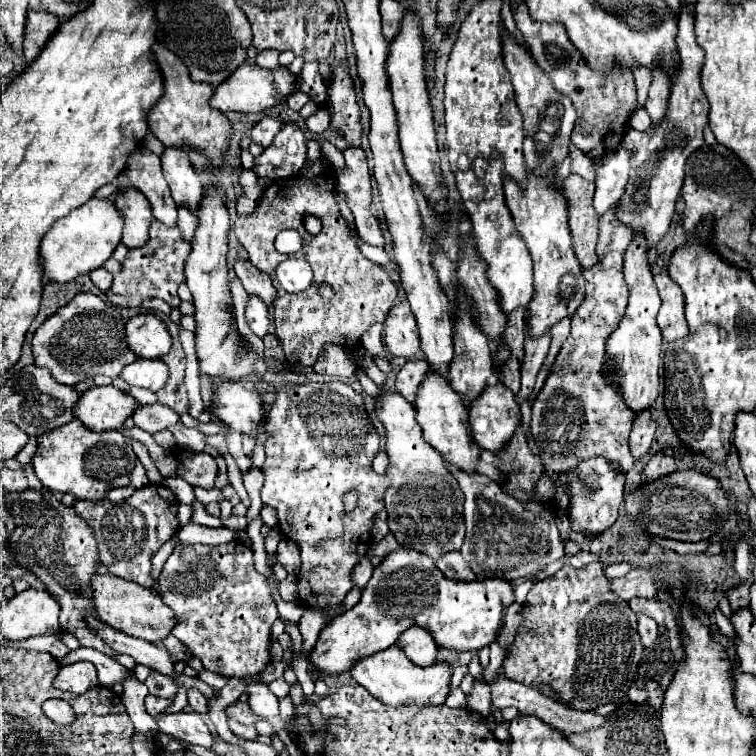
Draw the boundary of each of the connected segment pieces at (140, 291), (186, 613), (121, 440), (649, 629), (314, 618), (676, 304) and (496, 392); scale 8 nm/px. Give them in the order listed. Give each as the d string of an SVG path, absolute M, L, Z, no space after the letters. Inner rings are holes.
M157 220L151 222L149 242L141 248L129 250L123 260L123 270L113 278L111 288L105 292L111 304L137 308L147 298L161 298L169 306L179 306L177 286L183 282L183 264L189 256L189 244L181 238L179 228L163 228Z
M233 540L219 548L205 544L177 544L159 574L159 594L163 602L173 608L179 620L179 624L173 628L173 636L179 638L191 650L191 654L203 662L205 670L231 678L253 678L261 674L271 662L269 634L271 624L279 616L277 606L269 594L265 576L255 570L253 552L239 540ZM183 556L193 556L193 562L183 560Z
M73 420L55 428L39 438L37 452L33 456L33 468L41 484L53 492L73 494L81 500L103 500L109 490L129 484L129 476L135 468L137 456L119 430L91 432L83 422Z
M637 616L639 620L639 636L641 636L641 642L645 648L651 648L655 644L655 638L657 638L657 624L655 620L647 618L647 616Z
M305 610L303 618L299 620L299 630L301 630L301 636L303 636L303 650L305 650L305 656L309 656L311 648L315 646L317 642L317 636L321 632L321 628L327 624L327 614L323 612L315 612L315 610Z
M661 272L655 276L655 284L659 288L659 296L661 296L661 310L657 314L657 324L663 332L663 340L665 342L677 342L683 340L689 334L687 322L685 322L685 296L679 288L679 284L675 284L667 272Z
M493 384L483 390L481 398L475 400L469 406L469 426L471 426L471 436L483 450L491 452L501 452L507 448L507 442L515 434L515 430L521 424L521 410L515 400L515 394L505 388L503 384Z

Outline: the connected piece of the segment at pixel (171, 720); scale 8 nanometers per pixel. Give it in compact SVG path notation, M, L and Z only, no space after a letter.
M175 712L175 714L161 718L157 724L159 724L159 732L169 734L173 738L185 740L189 744L205 746L205 748L213 746L213 734L209 732L209 726L201 718L201 714Z

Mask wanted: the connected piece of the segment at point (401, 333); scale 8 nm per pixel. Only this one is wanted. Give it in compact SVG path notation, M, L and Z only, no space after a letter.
M399 302L391 308L385 320L385 346L393 356L411 358L419 350L419 330L409 302Z

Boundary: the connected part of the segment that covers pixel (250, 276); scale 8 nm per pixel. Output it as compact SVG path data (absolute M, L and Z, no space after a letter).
M239 256L235 258L235 266L233 266L237 278L241 280L241 284L245 286L245 290L249 294L259 296L265 304L273 304L275 300L275 288L271 284L271 278L267 274L263 274L261 270L257 270L249 260L241 260Z

